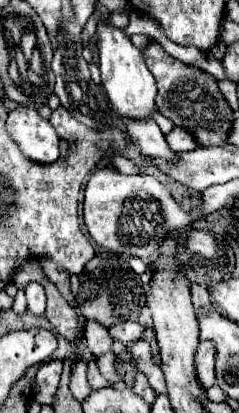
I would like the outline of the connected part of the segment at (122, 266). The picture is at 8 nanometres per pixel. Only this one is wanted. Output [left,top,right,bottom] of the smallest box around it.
[72,251,146,327]

